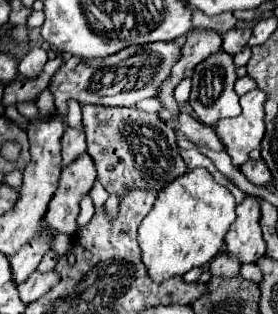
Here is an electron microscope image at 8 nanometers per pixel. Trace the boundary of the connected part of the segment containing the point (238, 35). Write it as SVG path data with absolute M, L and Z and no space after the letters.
M230 29L228 33L222 35L222 39L224 39L222 49L226 53L230 53L230 55L236 55L236 53L240 53L244 49L244 45L250 39L250 35L252 35L250 29Z

